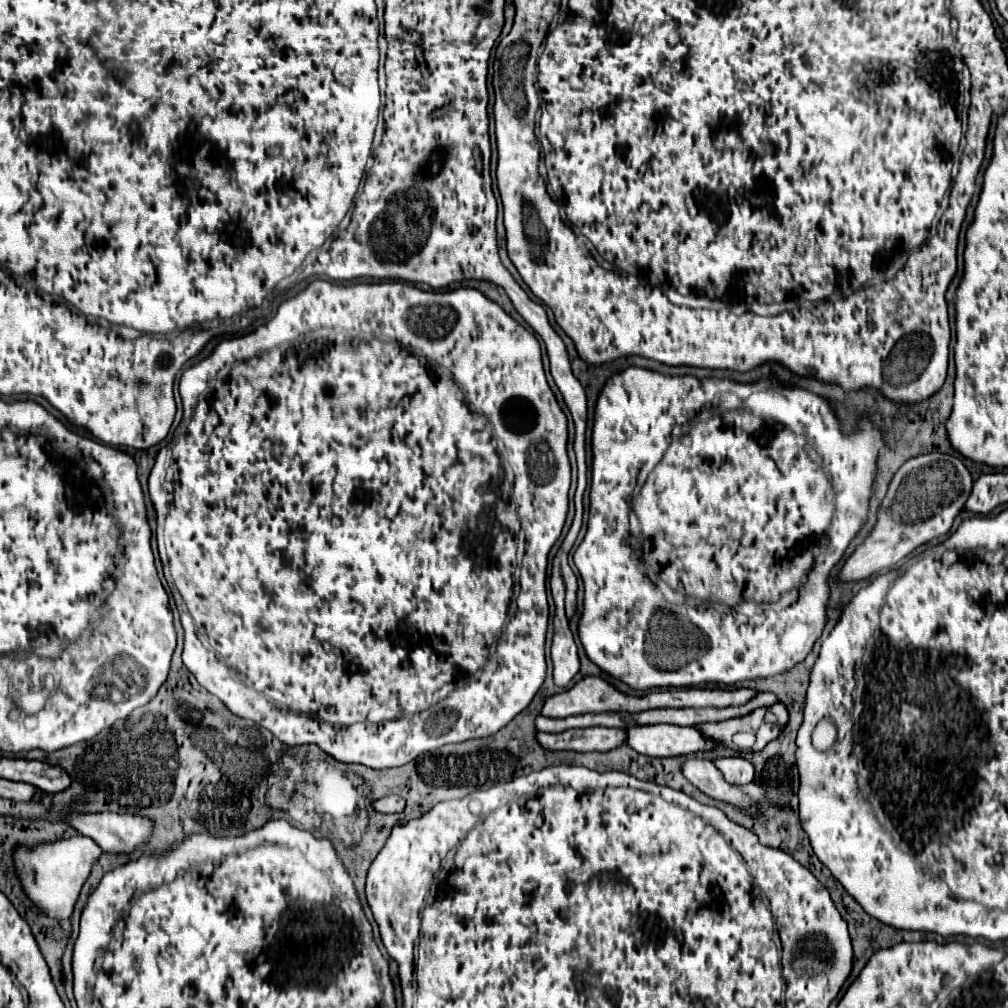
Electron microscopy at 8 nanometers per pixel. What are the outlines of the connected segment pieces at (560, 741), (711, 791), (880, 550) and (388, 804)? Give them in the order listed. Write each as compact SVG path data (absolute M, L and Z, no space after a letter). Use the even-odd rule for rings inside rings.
M573 728L559 734L537 732L537 742L549 750L575 750L575 752L607 752L625 742L625 732L617 728Z
M687 758L683 762L683 776L697 786L701 792L705 792L711 798L717 800L725 800L731 804L737 804L741 808L749 808L753 802L737 788L731 784L725 784L725 780L721 780L721 774L717 772L717 768L713 766L711 760L699 760L699 758Z
M931 452L905 462L889 482L889 490L877 510L877 524L867 538L843 564L837 580L857 582L867 580L881 568L893 568L899 560L911 554L917 546L947 534L955 516L963 508L971 490L971 474L955 454Z
M391 794L391 796L385 796L385 798L379 798L373 802L373 808L381 814L397 814L397 812L403 812L405 808L405 800Z

